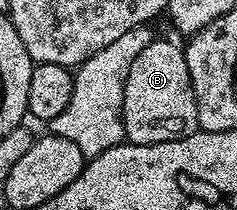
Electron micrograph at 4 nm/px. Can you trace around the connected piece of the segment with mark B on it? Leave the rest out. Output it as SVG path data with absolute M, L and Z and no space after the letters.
M155 39L129 68L123 95L125 135L130 145L154 145L182 141L198 132L197 100L187 69L184 48L173 41Z

